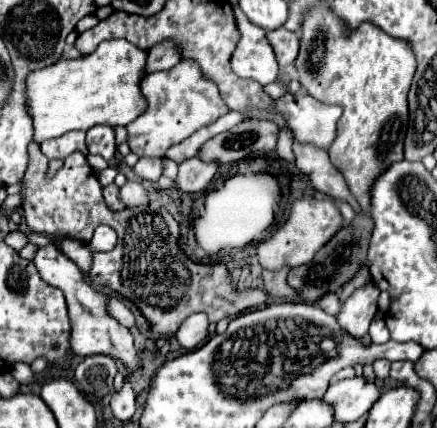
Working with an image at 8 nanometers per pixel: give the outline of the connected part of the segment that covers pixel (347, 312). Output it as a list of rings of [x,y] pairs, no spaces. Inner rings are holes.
[[[369,282],[363,288],[357,288],[341,306],[339,314],[335,316],[339,320],[339,326],[355,338],[363,338],[369,330],[369,324],[373,320],[373,314],[377,310],[377,296],[379,288]]]

